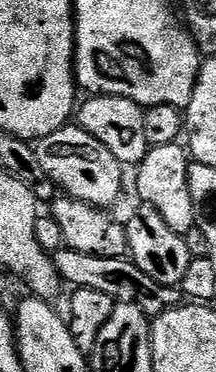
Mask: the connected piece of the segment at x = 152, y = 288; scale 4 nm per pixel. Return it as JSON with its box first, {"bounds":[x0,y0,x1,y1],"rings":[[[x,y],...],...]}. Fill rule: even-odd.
{"bounds":[52,247,184,319],"rings":[[[67,247],[57,250],[52,258],[61,280],[67,284],[70,282],[73,288],[105,292],[118,303],[130,302],[138,306],[150,319],[155,319],[168,309],[181,304],[184,299],[177,286],[155,282],[150,275],[146,275],[127,258],[86,255],[84,252],[76,252]]]}

